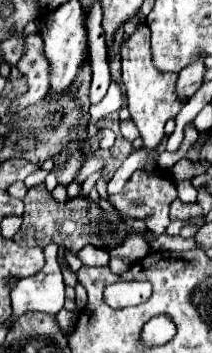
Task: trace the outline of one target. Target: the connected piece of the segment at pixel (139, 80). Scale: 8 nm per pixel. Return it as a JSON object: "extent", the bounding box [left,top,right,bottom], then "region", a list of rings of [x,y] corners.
{"extent":[121,25,183,153],"region":[[[147,25],[135,29],[135,33],[129,37],[129,41],[123,41],[121,47],[121,65],[123,65],[123,85],[127,95],[127,109],[131,113],[133,123],[137,125],[143,147],[153,153],[157,145],[167,137],[165,123],[181,111],[183,103],[175,99],[175,79],[177,73],[163,73],[159,71],[151,61],[151,31]]]}

